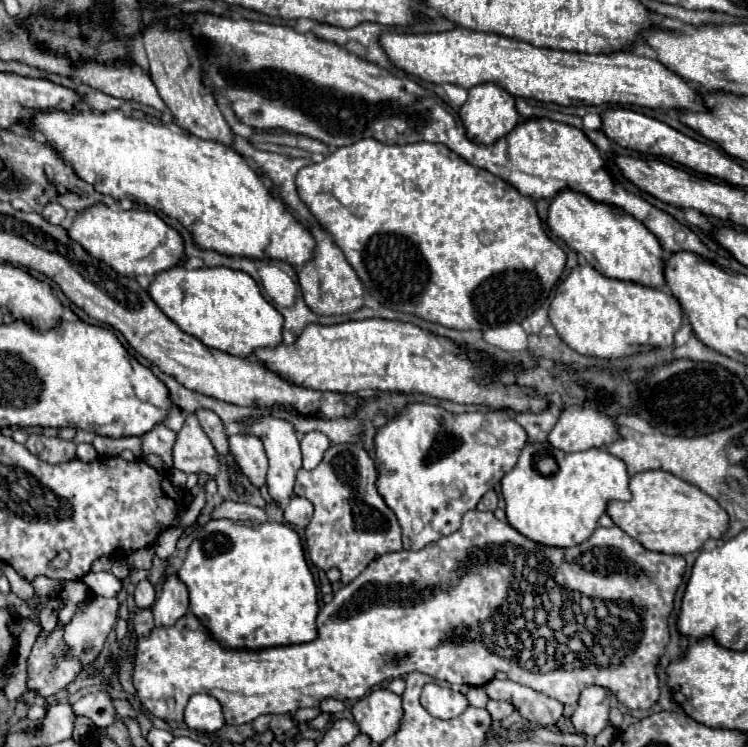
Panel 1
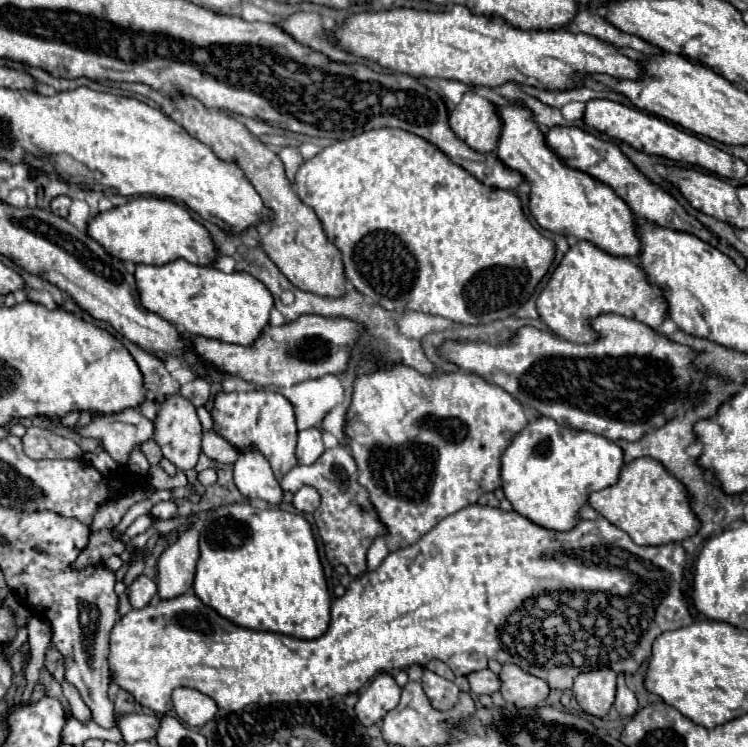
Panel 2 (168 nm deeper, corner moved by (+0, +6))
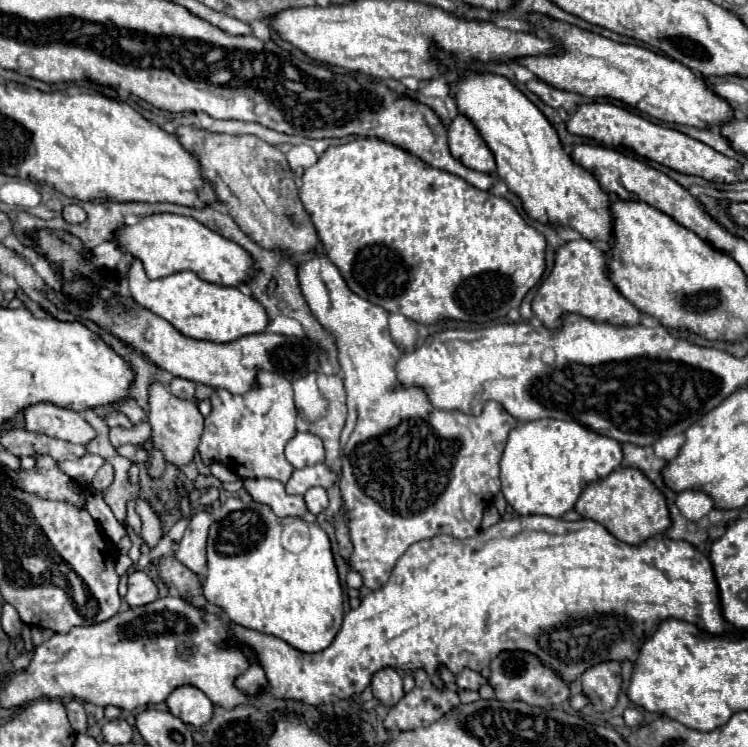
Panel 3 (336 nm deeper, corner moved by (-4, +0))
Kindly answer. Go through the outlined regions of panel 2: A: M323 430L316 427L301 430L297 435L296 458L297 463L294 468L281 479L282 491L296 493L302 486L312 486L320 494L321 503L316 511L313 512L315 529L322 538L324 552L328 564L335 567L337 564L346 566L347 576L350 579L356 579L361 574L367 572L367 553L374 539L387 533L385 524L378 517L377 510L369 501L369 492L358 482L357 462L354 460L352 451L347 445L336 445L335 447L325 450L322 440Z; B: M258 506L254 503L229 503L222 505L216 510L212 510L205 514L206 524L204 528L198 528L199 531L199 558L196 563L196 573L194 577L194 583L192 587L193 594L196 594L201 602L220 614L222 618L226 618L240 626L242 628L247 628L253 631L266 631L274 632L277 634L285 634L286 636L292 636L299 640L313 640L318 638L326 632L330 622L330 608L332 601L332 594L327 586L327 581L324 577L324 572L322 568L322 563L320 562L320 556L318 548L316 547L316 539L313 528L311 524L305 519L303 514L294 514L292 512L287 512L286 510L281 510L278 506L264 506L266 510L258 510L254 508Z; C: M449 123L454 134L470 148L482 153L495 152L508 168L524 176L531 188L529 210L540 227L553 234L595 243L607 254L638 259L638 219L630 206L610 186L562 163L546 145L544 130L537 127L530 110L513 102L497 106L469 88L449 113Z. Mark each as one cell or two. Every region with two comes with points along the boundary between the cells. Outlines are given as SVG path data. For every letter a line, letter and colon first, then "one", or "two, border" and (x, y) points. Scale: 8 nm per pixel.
A: two, border (325, 451), (309, 464), (297, 463)
B: one
C: two, border (498, 106), (497, 111), (501, 120), (501, 131), (495, 151)

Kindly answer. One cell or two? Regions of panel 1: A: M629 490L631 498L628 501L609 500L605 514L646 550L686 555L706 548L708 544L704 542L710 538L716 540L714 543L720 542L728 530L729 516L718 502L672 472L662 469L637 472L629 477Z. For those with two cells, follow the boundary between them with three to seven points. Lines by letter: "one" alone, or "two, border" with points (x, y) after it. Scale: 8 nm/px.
A: one

